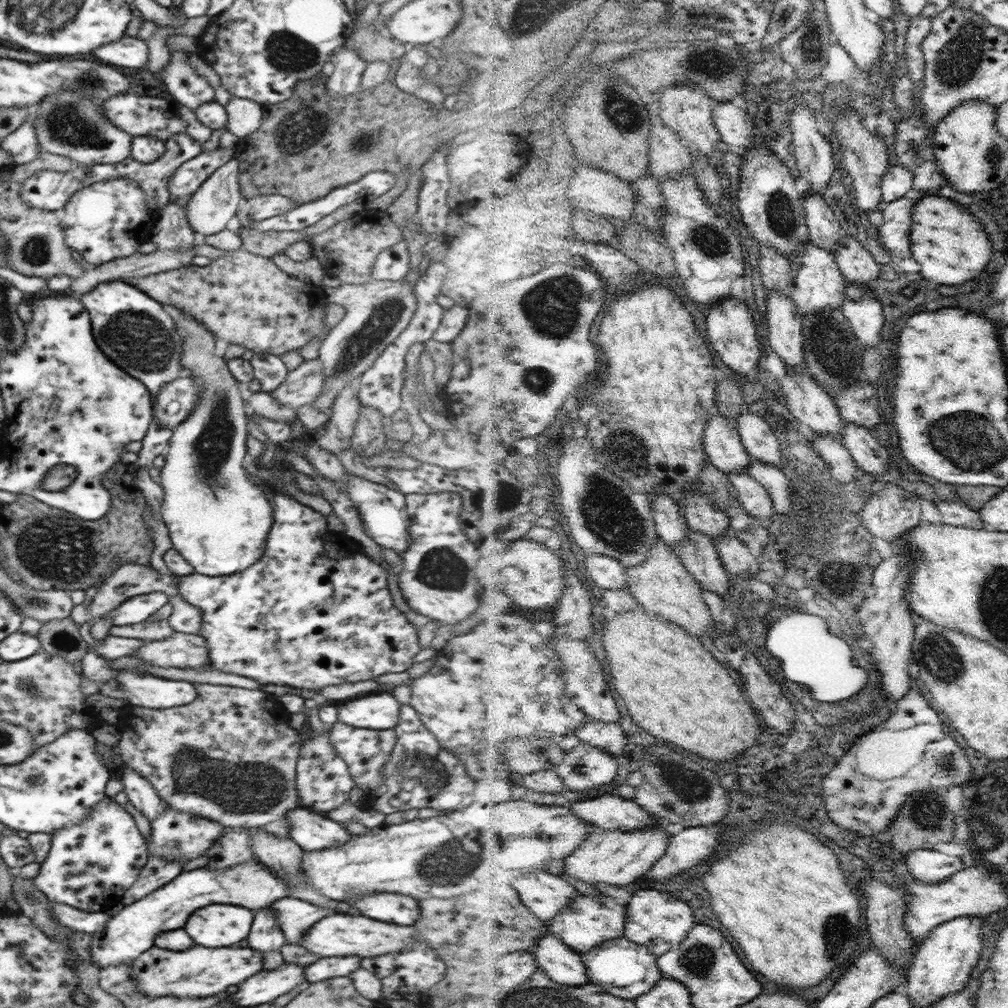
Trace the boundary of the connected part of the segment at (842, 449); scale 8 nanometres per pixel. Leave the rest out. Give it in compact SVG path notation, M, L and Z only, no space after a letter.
M818 434L814 445L818 447L818 451L828 466L832 466L834 476L840 482L848 484L848 482L856 480L859 464L842 439L834 438L832 434Z

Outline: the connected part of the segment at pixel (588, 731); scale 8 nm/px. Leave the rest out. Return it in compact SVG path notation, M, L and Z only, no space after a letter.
M589 720L577 736L581 739L581 742L602 746L618 757L626 752L629 743L628 735L621 723Z

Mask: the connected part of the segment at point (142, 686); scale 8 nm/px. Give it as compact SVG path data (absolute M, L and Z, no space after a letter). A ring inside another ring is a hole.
M132 672L116 674L100 686L100 693L123 698L129 706L166 709L191 704L198 697L195 684Z

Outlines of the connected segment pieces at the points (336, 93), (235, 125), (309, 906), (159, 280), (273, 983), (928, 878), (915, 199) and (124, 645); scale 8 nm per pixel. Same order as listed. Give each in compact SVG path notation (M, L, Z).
M350 45L336 49L330 61L334 64L334 72L327 77L324 86L328 97L348 97L359 92L362 72L366 70L366 60L358 55Z
M233 96L225 109L228 116L227 130L238 139L247 138L262 124L262 105L257 102Z
M292 896L274 901L269 908L276 914L276 923L284 932L285 942L297 945L300 945L304 934L311 930L316 922L330 914L328 908Z
M246 250L226 251L222 257L210 260L207 266L189 264L141 277L122 277L120 280L136 286L153 300L163 305L172 305L192 319L202 322L216 338L228 340L230 344L242 345L255 353L270 353L280 356L286 351L300 349L310 339L320 339L324 328L326 291L322 286L302 282L276 267L271 258L260 257Z
M284 962L276 969L261 971L242 982L238 992L230 995L229 1000L234 1006L260 1006L269 1003L305 982L304 969L304 965Z
M916 850L906 856L909 870L928 884L938 884L958 870L964 869L962 860L934 850Z
M915 191L883 208L884 225L880 230L883 244L888 253L900 258L912 256L912 226L914 226L916 206L925 198L925 194Z
M101 618L90 620L79 627L79 633L84 642L87 643L87 651L98 654L106 661L115 660L122 657L130 657L135 651L146 642L134 638L121 638L118 636L107 635L104 640L95 640L90 633L91 627Z

